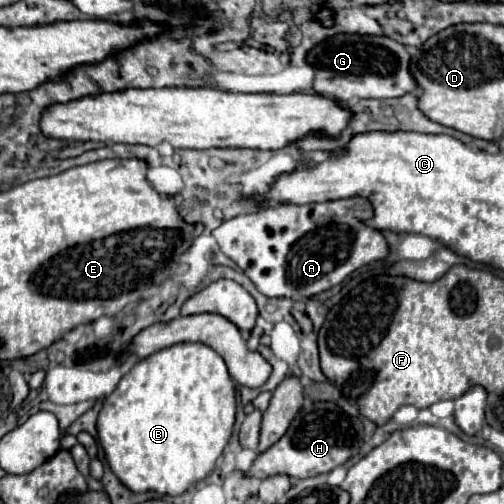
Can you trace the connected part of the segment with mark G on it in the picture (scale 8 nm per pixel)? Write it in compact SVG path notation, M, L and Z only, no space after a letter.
M337 33L331 39L317 43L307 53L307 63L315 71L313 89L319 95L335 97L339 101L355 99L387 99L399 97L417 89L415 79L409 73L411 55L401 43L385 35L347 35Z

